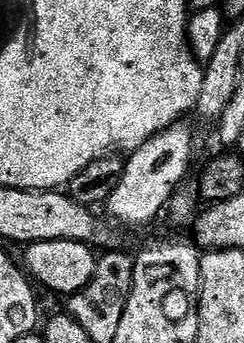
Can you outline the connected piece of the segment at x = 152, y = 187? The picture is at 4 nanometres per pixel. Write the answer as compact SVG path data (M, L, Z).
M184 123L172 125L150 138L125 160L122 183L114 187L114 195L110 195L106 212L124 225L150 224L159 213L165 212L168 202L176 194L176 186L185 184L187 177L184 176L192 165L195 153L196 141Z

